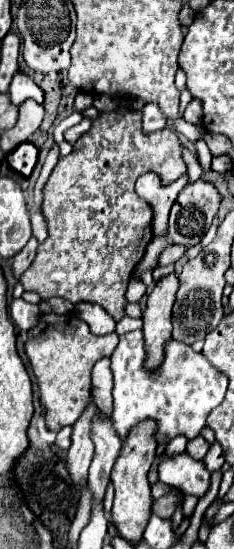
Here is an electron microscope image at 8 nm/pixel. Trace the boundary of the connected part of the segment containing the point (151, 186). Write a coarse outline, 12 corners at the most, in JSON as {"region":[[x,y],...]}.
{"region":[[188,174],[164,184],[140,176],[136,194],[154,208],[154,236],[166,234],[170,209]]}

